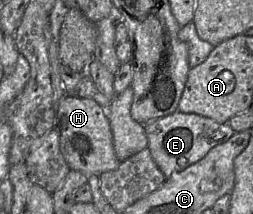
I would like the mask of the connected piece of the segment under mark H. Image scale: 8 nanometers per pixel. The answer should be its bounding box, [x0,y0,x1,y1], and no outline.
[56,94,121,176]

